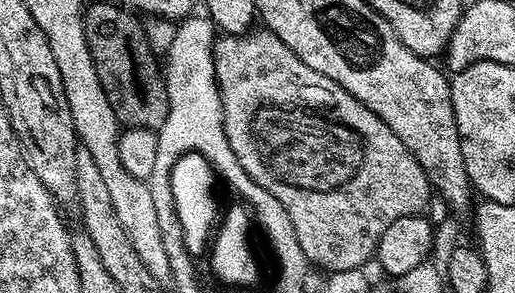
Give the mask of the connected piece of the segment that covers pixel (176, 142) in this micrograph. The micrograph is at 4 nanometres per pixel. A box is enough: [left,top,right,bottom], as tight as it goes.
[145,18,222,191]

